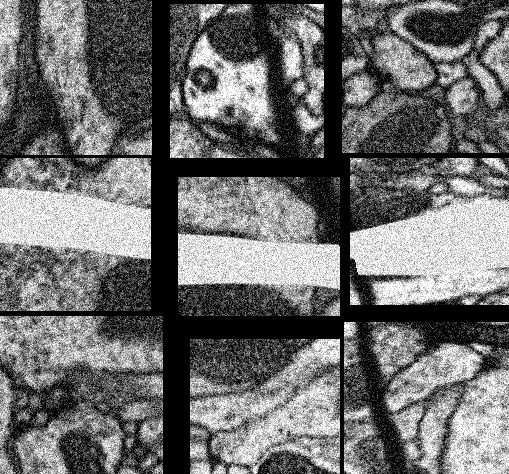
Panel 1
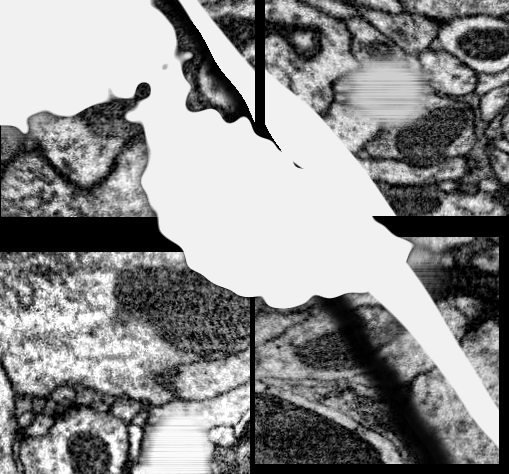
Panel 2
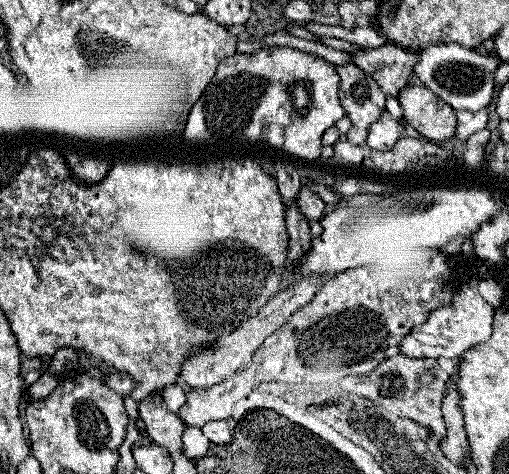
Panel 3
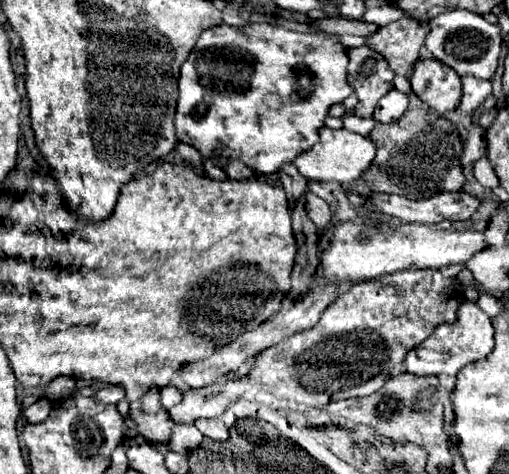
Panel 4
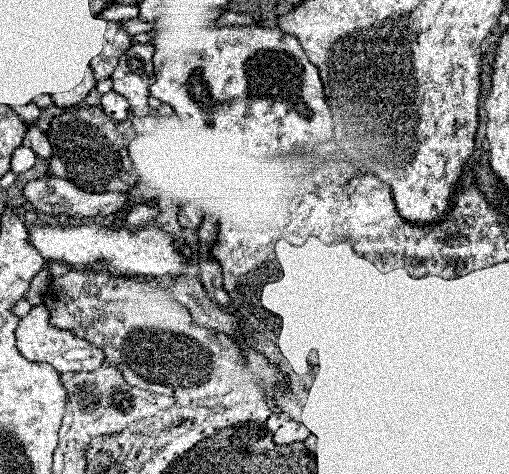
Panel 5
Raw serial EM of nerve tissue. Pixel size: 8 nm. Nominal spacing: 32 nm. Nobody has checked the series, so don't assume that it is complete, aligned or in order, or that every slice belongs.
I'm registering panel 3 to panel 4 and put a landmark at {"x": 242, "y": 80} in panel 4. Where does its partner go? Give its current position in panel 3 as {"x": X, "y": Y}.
{"x": 245, "y": 115}

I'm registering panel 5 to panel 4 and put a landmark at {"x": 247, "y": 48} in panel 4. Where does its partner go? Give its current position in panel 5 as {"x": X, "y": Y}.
{"x": 250, "y": 50}

